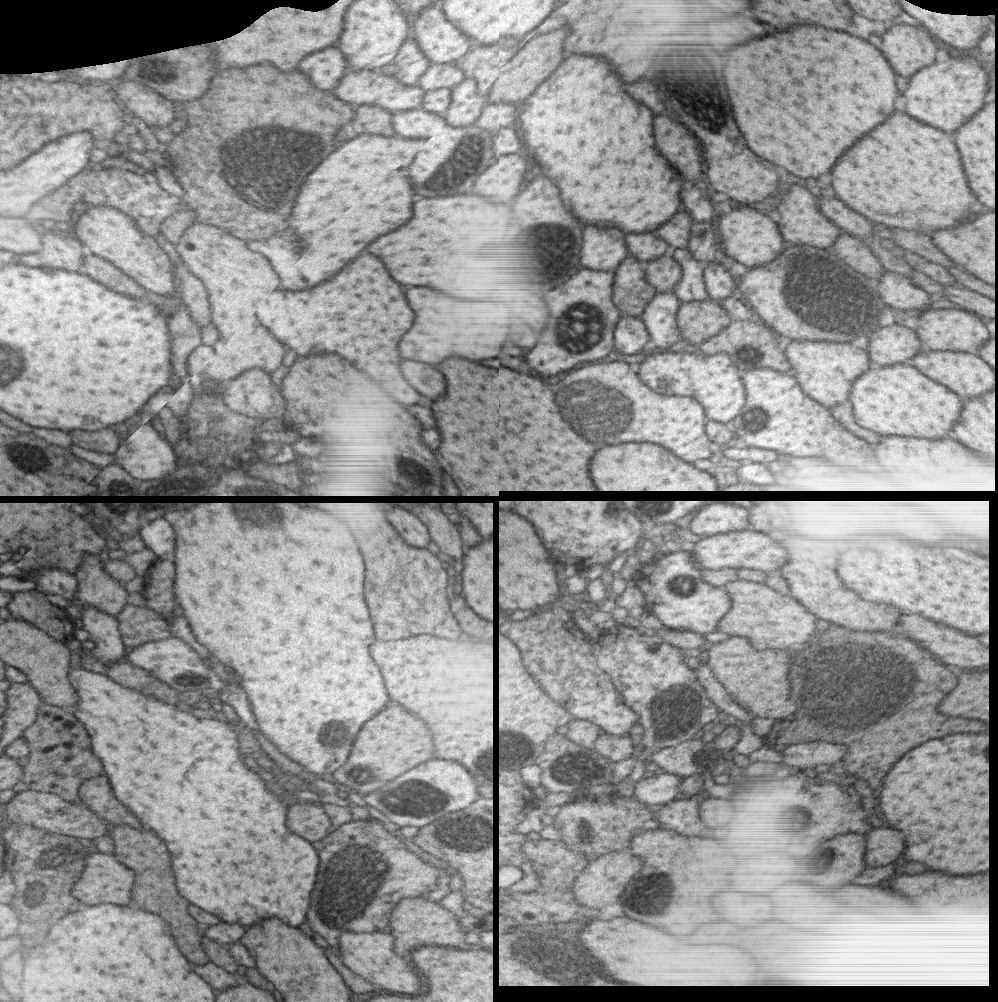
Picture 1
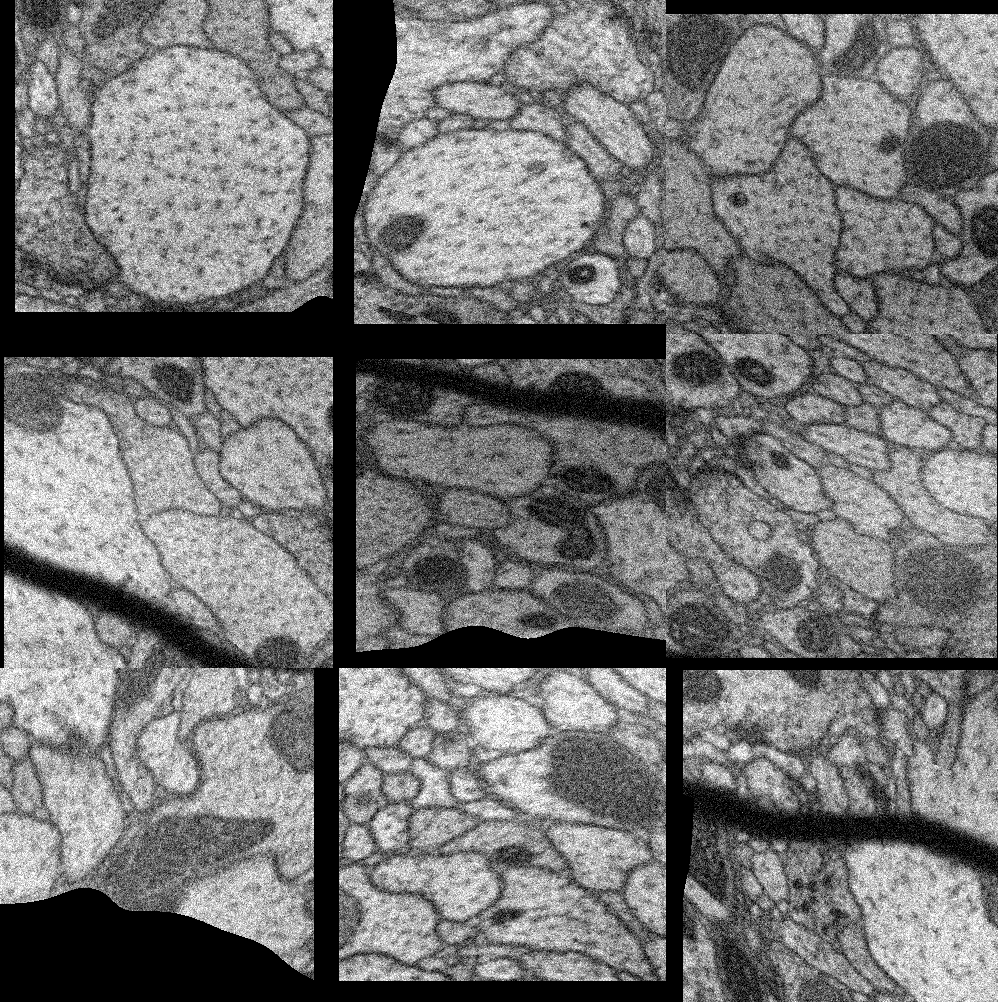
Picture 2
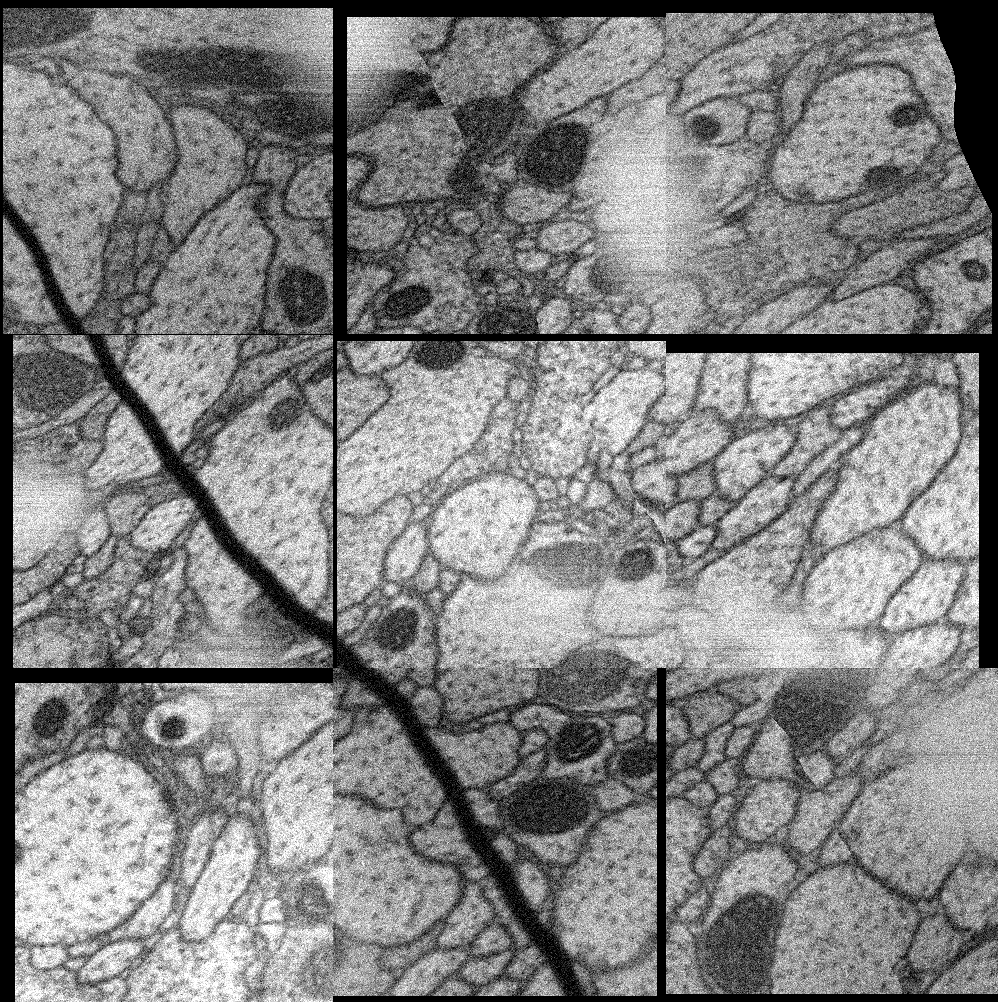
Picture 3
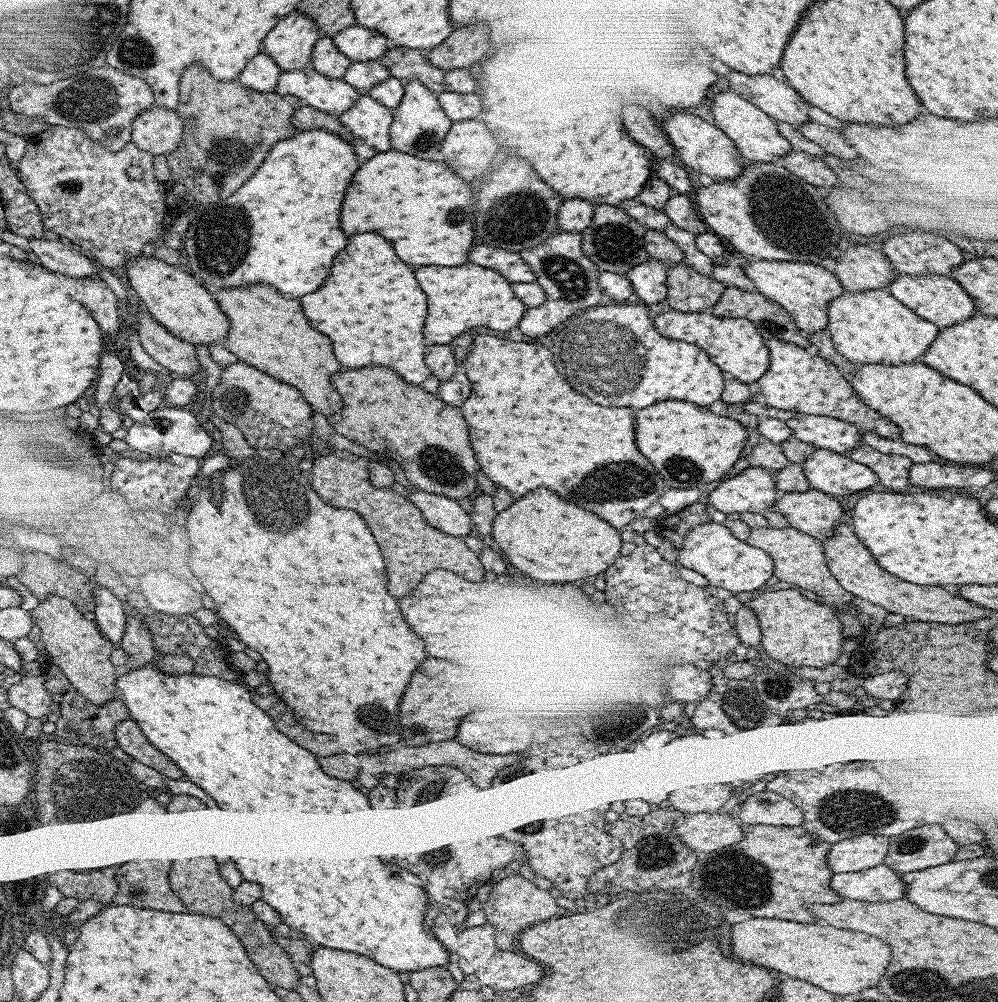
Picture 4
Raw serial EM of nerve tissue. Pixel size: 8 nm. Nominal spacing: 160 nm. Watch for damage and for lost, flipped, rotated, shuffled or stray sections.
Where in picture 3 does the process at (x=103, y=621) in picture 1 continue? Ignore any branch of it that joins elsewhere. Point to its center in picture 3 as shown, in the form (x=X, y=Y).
(x=94, y=534)

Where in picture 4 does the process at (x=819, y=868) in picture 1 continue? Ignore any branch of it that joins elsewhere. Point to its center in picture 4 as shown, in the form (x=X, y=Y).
(x=921, y=849)

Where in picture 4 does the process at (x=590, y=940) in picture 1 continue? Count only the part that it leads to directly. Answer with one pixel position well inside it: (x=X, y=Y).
(x=848, y=963)

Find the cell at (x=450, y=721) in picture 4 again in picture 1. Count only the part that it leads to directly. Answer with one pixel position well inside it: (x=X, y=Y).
(x=388, y=746)

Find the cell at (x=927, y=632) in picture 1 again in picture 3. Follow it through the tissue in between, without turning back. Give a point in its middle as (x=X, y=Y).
(x=882, y=265)

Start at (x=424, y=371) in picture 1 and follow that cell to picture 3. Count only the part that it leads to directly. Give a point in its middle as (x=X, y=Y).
(x=424, y=711)

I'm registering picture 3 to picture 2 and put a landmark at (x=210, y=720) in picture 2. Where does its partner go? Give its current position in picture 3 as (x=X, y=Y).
(x=370, y=205)

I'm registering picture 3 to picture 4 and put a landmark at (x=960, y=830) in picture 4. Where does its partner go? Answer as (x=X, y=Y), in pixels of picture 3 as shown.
(x=765, y=125)

